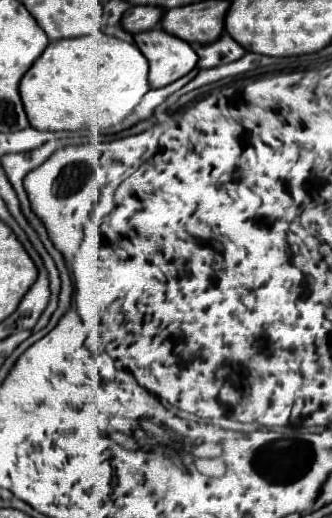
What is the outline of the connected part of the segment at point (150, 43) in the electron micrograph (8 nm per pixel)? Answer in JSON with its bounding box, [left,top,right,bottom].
[135,27,197,89]

